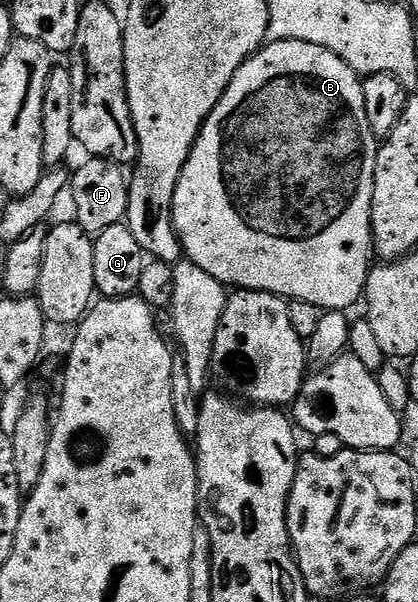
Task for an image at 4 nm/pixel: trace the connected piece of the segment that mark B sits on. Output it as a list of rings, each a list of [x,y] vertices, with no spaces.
[[[300,40],[264,43],[254,56],[250,56],[243,63],[229,82],[221,102],[217,102],[217,106],[199,131],[199,137],[195,140],[189,158],[181,170],[181,178],[177,182],[177,190],[171,203],[171,221],[175,224],[175,235],[179,238],[186,259],[201,266],[205,274],[213,274],[213,278],[235,290],[268,292],[274,296],[282,296],[288,302],[309,302],[321,310],[332,312],[351,310],[358,300],[360,303],[364,299],[367,273],[373,267],[371,203],[376,151],[377,137],[369,130],[369,122],[365,118],[363,80],[359,73],[354,72],[328,48],[313,46]]]

